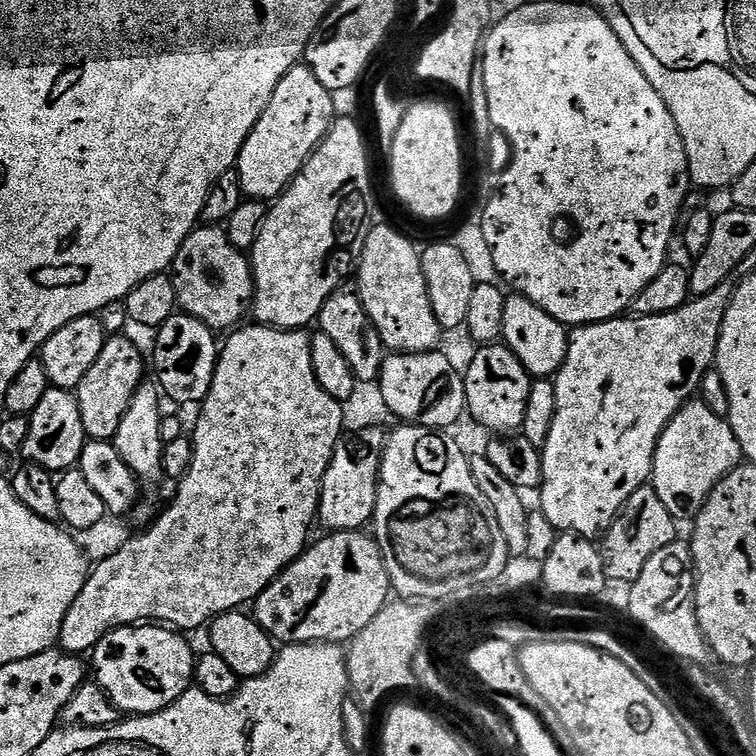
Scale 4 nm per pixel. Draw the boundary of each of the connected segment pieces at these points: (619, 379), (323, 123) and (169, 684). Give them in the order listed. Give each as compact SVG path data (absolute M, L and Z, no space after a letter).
M735 279L722 282L722 286L714 286L714 290L710 290L710 294L689 299L688 303L683 304L677 312L671 312L670 314L658 314L657 316L633 315L631 317L632 320L628 320L629 318L603 320L597 324L582 324L571 329L568 337L566 358L562 362L560 371L554 377L556 393L558 394L554 426L550 426L550 438L546 438L540 453L542 478L538 489L538 495L540 495L538 508L539 511L546 514L546 518L550 518L550 522L556 528L557 533L574 532L578 536L599 537L608 531L608 527L612 525L614 518L630 498L630 494L634 494L634 490L643 488L649 483L654 454L656 453L658 438L662 434L662 430L666 430L670 418L674 418L674 414L678 414L680 407L697 395L704 376L713 367L718 338L722 330L722 322L728 309L728 303L732 301L732 294L736 291L736 286L737 281Z
M303 62L290 69L282 78L282 82L278 82L274 98L270 98L266 110L262 110L262 118L258 118L250 138L246 138L242 146L240 157L236 159L234 170L240 176L240 185L247 199L272 202L286 191L293 178L302 170L304 163L312 157L331 130L333 119L337 115L336 104L332 100L335 100L333 93L328 92L326 86L318 82L318 78L314 78L308 65Z
M129 626L114 628L97 642L90 653L90 668L96 671L95 683L102 686L120 713L131 714L133 717L153 716L170 707L193 687L198 656L192 653L191 646L180 636L183 635L179 631L168 626Z

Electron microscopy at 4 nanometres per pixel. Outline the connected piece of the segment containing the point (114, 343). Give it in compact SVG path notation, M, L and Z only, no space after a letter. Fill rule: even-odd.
M124 334L108 336L97 361L90 366L90 370L74 389L78 410L82 414L84 434L88 440L111 441L118 430L118 422L122 422L122 414L126 414L130 406L130 398L134 398L138 386L145 379L145 353L143 356L136 349L135 342L126 337Z

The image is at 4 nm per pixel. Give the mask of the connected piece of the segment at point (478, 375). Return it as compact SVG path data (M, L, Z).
M500 342L477 347L471 353L468 368L462 375L469 417L472 415L482 427L489 428L492 434L516 434L523 429L533 377L529 376L522 362L518 362L508 347Z

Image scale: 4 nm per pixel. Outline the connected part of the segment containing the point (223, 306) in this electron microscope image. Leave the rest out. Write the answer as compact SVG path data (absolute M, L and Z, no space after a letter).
M197 226L182 242L170 269L176 303L187 315L198 318L213 330L232 330L250 312L254 295L252 266L249 257L228 241L228 233L220 226Z

